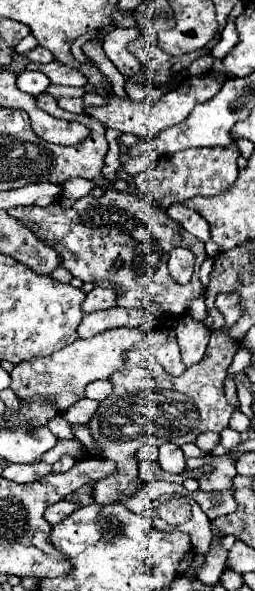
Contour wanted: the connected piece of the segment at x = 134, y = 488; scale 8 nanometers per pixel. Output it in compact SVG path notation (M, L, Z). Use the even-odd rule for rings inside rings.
M212 332L202 362L188 368L178 378L172 378L168 372L164 372L160 368L160 364L156 362L154 354L150 354L150 350L132 348L126 352L126 360L124 360L126 366L108 378L114 386L112 394L100 402L96 414L88 422L90 434L92 434L92 438L96 442L96 450L98 450L96 456L100 460L114 460L116 462L116 470L112 474L108 474L106 478L92 484L92 496L94 496L96 504L102 504L102 506L104 504L116 504L116 502L120 502L122 496L132 496L140 490L142 480L138 478L138 464L136 464L134 454L144 444L160 446L160 444L172 442L172 444L182 446L186 442L196 442L196 436L202 432L222 432L228 426L228 420L234 412L234 406L224 396L224 378L226 378L228 366L232 364L232 356L236 350L238 350L238 342L232 340L226 332Z

